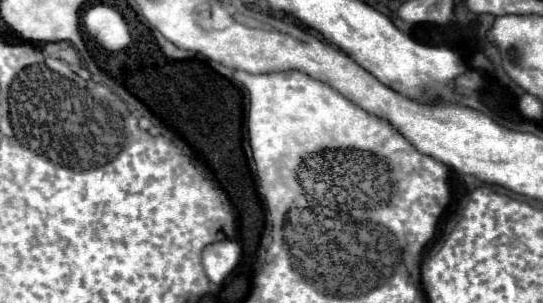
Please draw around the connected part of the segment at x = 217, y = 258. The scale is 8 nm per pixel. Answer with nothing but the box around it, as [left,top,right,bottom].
[203,241,241,283]

